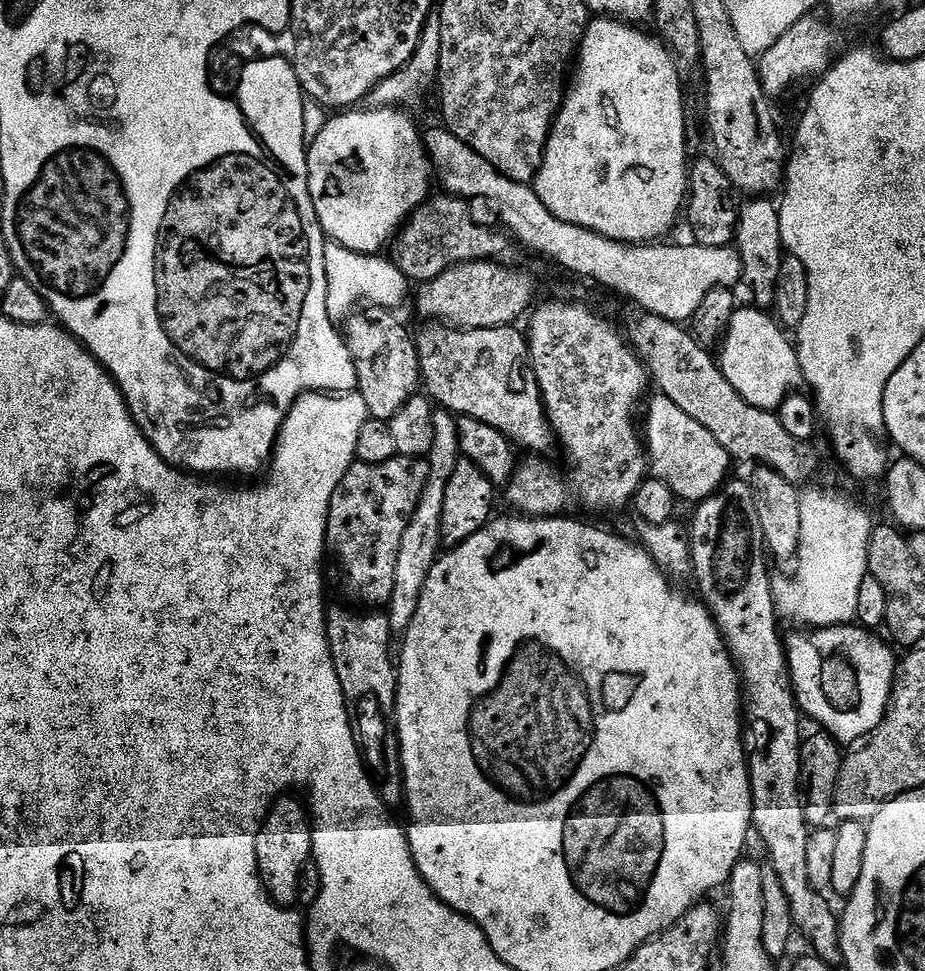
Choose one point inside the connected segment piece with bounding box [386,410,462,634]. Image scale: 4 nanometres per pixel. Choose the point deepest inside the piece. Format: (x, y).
(421, 547)

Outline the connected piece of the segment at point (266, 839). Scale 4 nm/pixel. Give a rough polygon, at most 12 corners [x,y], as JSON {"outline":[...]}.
{"outline":[[281,798],[256,839],[268,895],[299,905],[313,863],[312,822],[300,800]]}

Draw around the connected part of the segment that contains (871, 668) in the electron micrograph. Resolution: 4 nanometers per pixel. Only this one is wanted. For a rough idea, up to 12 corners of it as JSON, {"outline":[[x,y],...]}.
{"outline":[[859,626],[786,640],[796,702],[841,745],[889,715],[898,656]]}

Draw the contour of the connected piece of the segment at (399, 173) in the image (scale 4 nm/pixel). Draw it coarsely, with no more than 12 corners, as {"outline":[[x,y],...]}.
{"outline":[[344,110],[308,144],[325,237],[387,249],[434,169],[407,111]]}

